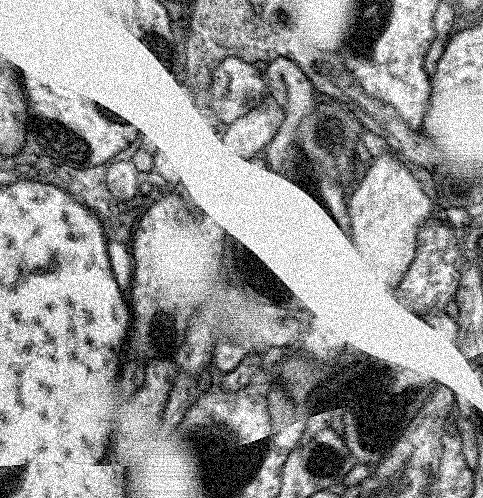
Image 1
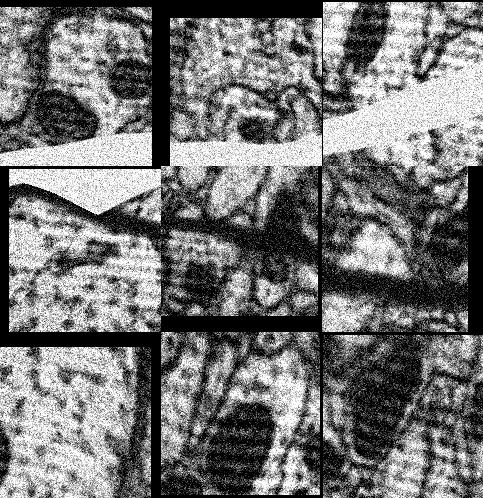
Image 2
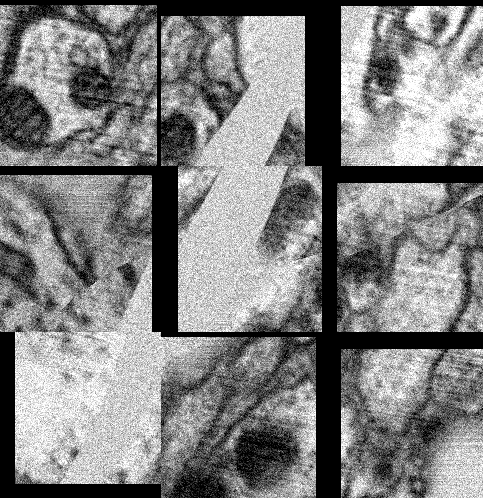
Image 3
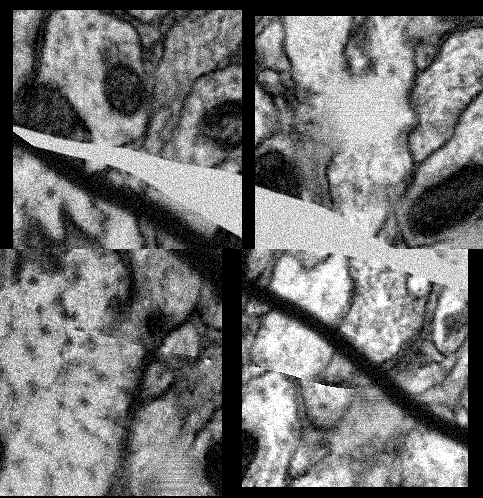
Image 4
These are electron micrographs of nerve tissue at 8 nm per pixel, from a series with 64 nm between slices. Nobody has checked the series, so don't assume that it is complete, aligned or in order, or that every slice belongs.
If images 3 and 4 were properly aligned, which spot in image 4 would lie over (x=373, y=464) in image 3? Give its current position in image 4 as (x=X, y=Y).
(x=314, y=441)

